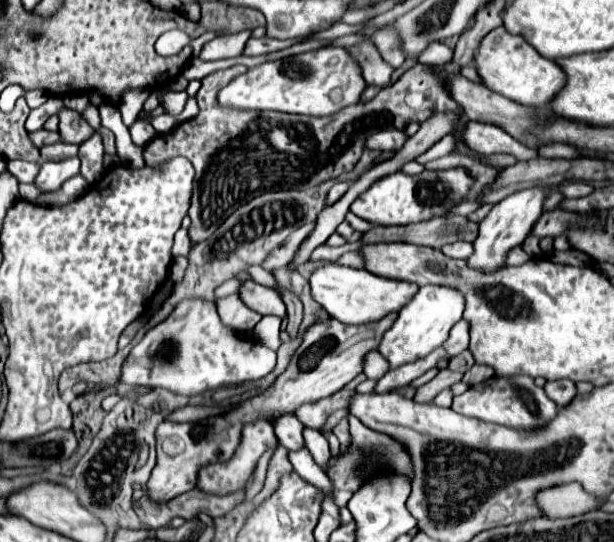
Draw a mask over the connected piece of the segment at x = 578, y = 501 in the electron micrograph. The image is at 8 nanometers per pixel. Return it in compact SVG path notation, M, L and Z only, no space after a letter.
M565 483L537 493L537 507L547 519L563 519L589 513L597 507L597 497L587 493L581 483Z

